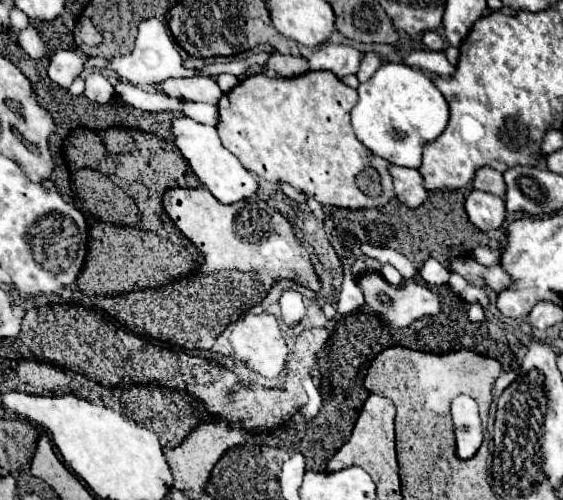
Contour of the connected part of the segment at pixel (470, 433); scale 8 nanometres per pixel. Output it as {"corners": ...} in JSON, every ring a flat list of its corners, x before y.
{"corners":[[458,395,452,401,452,421,456,429,456,453,460,459,470,459,482,445,482,423,478,405,468,395]]}

